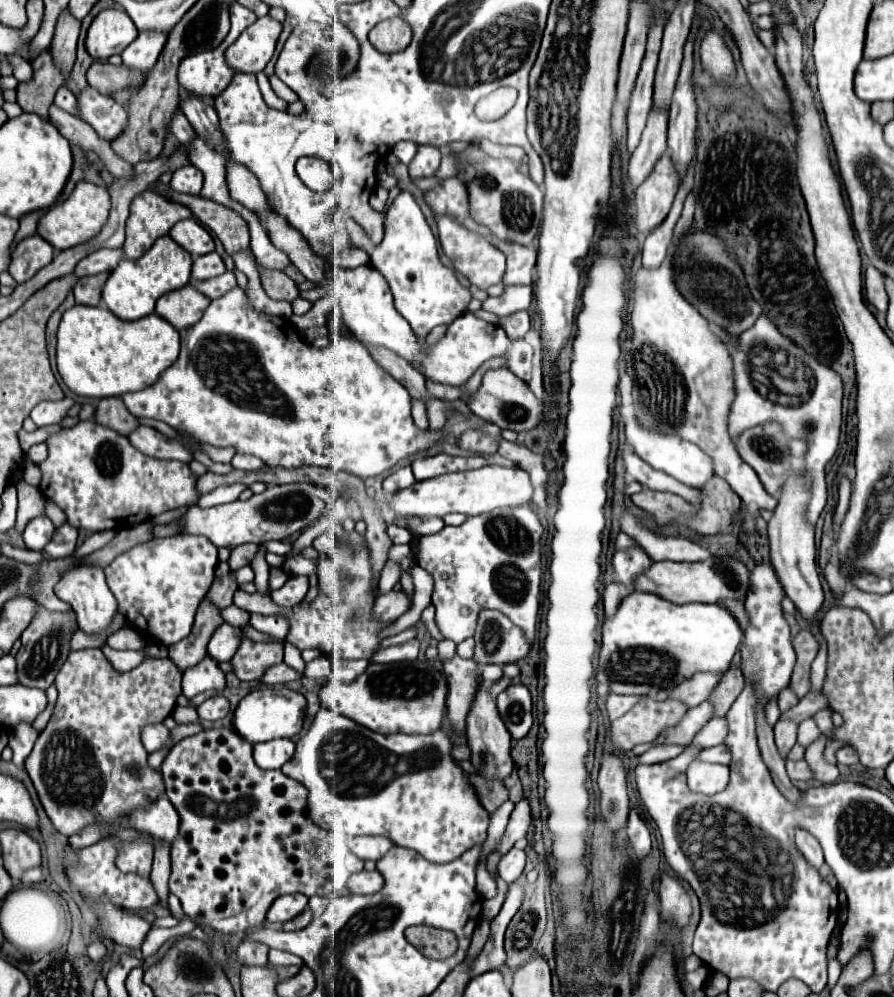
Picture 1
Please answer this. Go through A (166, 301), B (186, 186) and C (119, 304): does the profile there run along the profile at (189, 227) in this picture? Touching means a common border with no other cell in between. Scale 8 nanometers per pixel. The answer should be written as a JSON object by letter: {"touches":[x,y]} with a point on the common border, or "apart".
{"A":"apart","B":"apart","C":{"touches":[180,246]}}

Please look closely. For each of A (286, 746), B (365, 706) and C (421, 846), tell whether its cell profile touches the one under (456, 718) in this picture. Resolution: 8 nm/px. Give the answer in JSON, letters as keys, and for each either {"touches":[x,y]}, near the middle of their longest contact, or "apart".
{"A":"apart","B":{"touches":[446,696]},"C":{"touches":[449,733]}}

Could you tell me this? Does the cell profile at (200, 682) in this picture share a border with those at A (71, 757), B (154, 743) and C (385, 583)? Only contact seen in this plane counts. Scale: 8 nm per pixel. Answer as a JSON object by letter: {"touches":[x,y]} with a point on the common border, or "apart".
{"A":{"touches":[181,681]},"B":"apart","C":"apart"}

